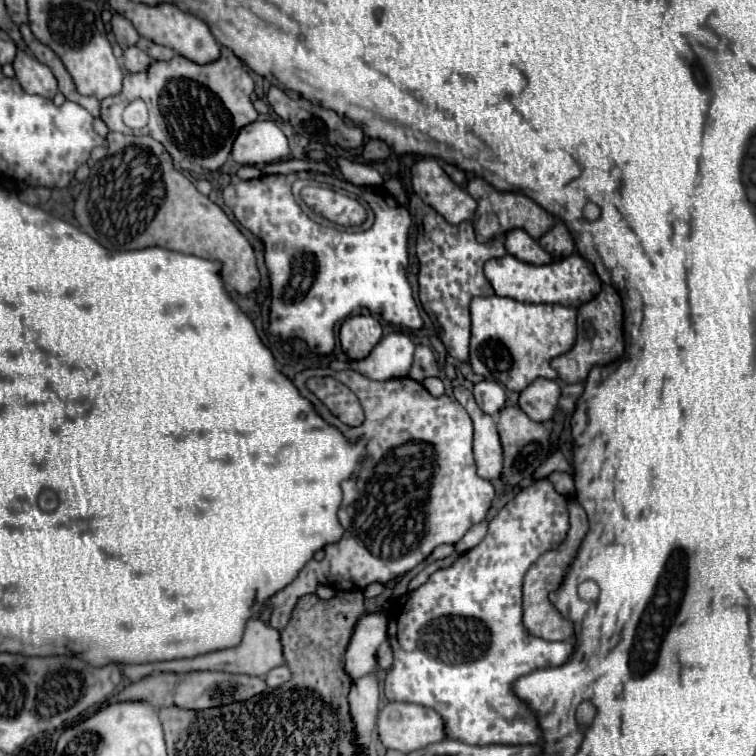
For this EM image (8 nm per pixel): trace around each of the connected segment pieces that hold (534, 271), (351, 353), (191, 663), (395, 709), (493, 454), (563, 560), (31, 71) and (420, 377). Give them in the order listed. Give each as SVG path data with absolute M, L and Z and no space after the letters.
M572 253L556 263L546 263L546 265L530 265L518 261L512 255L504 255L500 259L486 261L484 273L498 297L510 297L526 303L560 303L568 307L580 307L586 301L590 301L594 295L598 295L602 287L602 281L598 283L594 267L578 253Z
M372 315L348 317L340 327L340 343L344 353L352 361L360 361L370 355L382 337L382 327Z
M250 619L246 623L246 631L242 637L242 643L230 649L220 649L214 653L198 655L192 659L176 659L176 661L158 661L158 663L144 663L144 665L124 665L124 675L130 681L138 681L152 671L172 671L172 673L190 673L190 671L224 671L224 673L244 673L244 675L256 675L264 677L272 667L284 665L282 659L282 645L280 645L280 633L268 625L264 625L260 619Z
M388 703L378 715L378 737L384 747L396 749L400 753L410 753L414 749L422 749L430 743L446 739L440 715L428 707L414 703Z
M454 387L456 401L470 413L474 423L474 461L482 479L498 479L502 469L502 447L492 415L482 413L472 393L464 387Z
M570 499L568 501L568 513L570 513L570 529L568 529L568 535L566 539L562 541L562 545L546 551L526 573L524 577L524 589L522 589L522 609L524 609L524 615L522 615L522 623L526 627L526 631L534 637L540 637L540 639L546 639L546 641L570 641L574 637L574 631L572 631L572 623L562 619L562 615L552 607L552 603L548 601L548 593L550 589L558 589L562 577L564 577L564 571L568 569L576 549L580 547L588 527L586 527L586 513L584 509L578 505L576 499Z
M18 49L18 55L14 59L14 71L16 71L16 79L20 81L26 93L42 95L50 99L58 93L58 81L52 75L52 71L40 61L36 61L24 49Z
M418 345L414 353L414 363L408 373L410 379L414 381L424 381L428 377L438 377L439 369L432 351L426 345Z

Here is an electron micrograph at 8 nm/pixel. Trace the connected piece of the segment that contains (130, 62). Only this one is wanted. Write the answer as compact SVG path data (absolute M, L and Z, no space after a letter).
M128 47L128 49L124 51L124 67L126 67L130 73L146 71L150 65L152 65L152 59L148 57L148 53L140 51L138 47Z

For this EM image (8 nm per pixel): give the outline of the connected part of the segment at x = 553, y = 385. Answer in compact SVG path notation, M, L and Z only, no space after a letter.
M536 379L520 393L518 407L532 419L532 421L546 421L552 417L556 403L560 397L560 387L556 381L550 379Z

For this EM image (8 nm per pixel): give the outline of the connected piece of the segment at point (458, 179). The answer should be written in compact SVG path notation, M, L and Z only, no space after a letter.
M438 161L440 165L442 165L442 169L446 171L446 175L454 181L454 183L458 183L458 185L464 185L464 181L466 181L466 175L464 175L464 171L462 169L458 169L458 167L454 167L454 165L448 165L448 163L444 163L444 161Z

